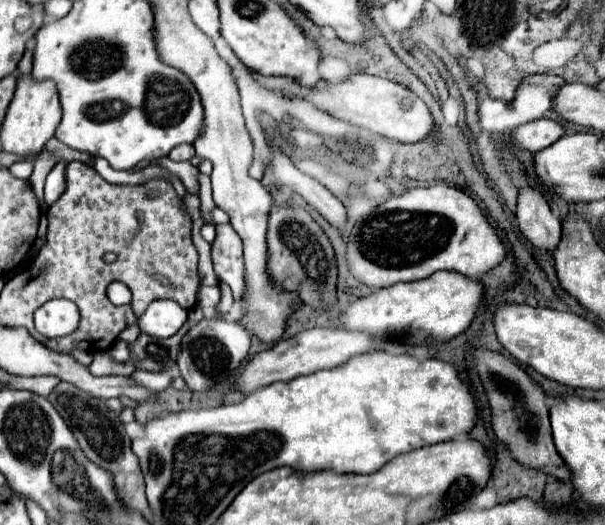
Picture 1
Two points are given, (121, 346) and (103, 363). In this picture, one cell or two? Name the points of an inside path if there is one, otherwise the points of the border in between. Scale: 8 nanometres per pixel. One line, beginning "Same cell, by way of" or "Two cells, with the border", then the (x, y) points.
Two cells, with the border (108, 350), (110, 352), (110, 355), (120, 363), (128, 362), (131, 360)

